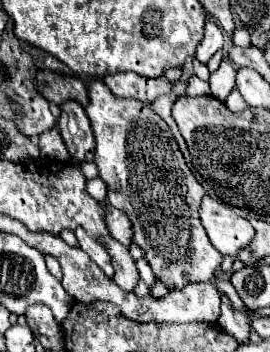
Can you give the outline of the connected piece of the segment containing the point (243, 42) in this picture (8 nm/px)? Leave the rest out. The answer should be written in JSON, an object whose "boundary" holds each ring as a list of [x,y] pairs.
{"boundary":[[[236,27],[234,33],[232,33],[232,43],[238,45],[238,47],[250,47],[252,41],[250,41],[248,29],[238,29],[238,27]]]}

